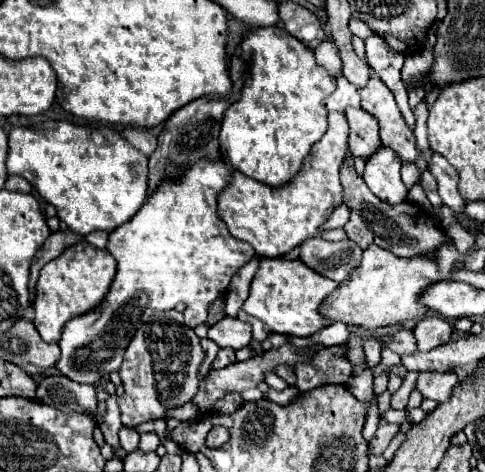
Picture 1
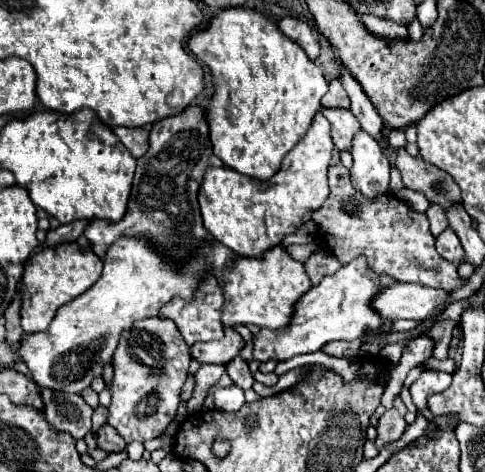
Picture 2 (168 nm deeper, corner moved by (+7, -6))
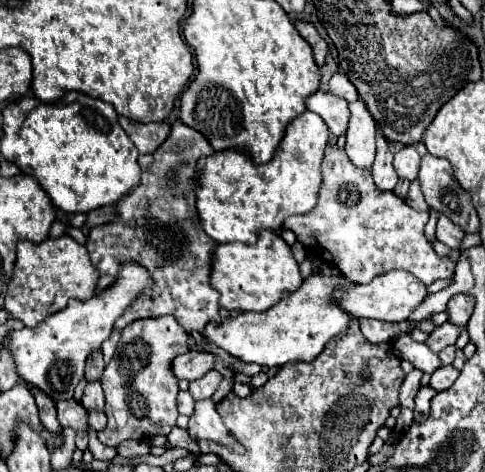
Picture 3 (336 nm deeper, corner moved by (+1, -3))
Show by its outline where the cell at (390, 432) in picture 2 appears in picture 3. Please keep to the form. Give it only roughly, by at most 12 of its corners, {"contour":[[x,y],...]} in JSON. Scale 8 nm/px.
{"contour":[[413,369],[405,375],[399,395],[403,407],[413,407],[423,373]]}

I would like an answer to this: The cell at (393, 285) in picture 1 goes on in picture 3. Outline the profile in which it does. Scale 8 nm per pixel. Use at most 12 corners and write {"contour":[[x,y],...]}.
{"contour":[[311,275],[267,311],[201,335],[271,369],[313,361],[351,317],[339,277]]}

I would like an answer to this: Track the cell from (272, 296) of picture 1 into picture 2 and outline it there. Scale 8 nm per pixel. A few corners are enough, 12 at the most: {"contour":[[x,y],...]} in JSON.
{"contour":[[275,246],[237,258],[223,324],[283,330],[311,290],[301,262]]}

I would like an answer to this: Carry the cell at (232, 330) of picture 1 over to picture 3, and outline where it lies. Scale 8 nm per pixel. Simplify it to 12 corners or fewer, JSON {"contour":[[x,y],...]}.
{"contour":[[189,351],[173,359],[177,379],[195,381],[211,371],[215,357]]}

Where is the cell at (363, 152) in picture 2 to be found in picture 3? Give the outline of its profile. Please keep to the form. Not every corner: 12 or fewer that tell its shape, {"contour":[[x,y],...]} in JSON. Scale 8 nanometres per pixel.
{"contour":[[361,99],[349,103],[345,153],[357,167],[375,159],[375,121]]}

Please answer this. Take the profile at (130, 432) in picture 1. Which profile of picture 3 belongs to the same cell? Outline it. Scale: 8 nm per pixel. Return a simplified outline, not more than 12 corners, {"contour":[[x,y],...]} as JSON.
{"contour":[[89,409],[89,425],[95,431],[107,425],[103,411]]}

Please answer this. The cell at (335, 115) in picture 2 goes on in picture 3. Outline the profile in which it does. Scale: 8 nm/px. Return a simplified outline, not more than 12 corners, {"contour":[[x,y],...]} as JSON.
{"contour":[[319,87],[307,97],[337,137],[347,129],[347,101]]}

